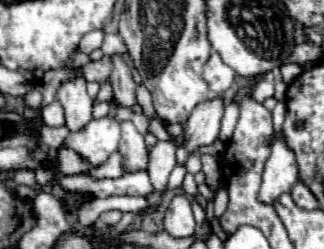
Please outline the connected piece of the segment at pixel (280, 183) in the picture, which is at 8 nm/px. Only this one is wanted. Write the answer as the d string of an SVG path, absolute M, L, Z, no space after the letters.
M278 102L272 110L274 116L274 132L276 140L272 144L272 154L264 166L264 178L262 188L258 194L258 200L262 202L274 202L280 194L290 192L290 188L300 180L298 176L298 164L294 152L286 146L284 134L282 134L282 122L286 116L286 104Z

